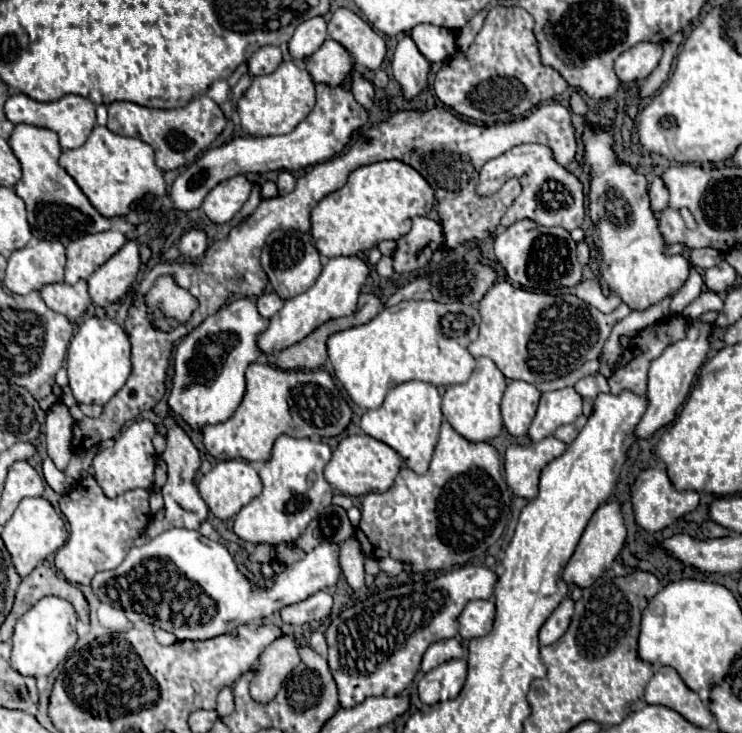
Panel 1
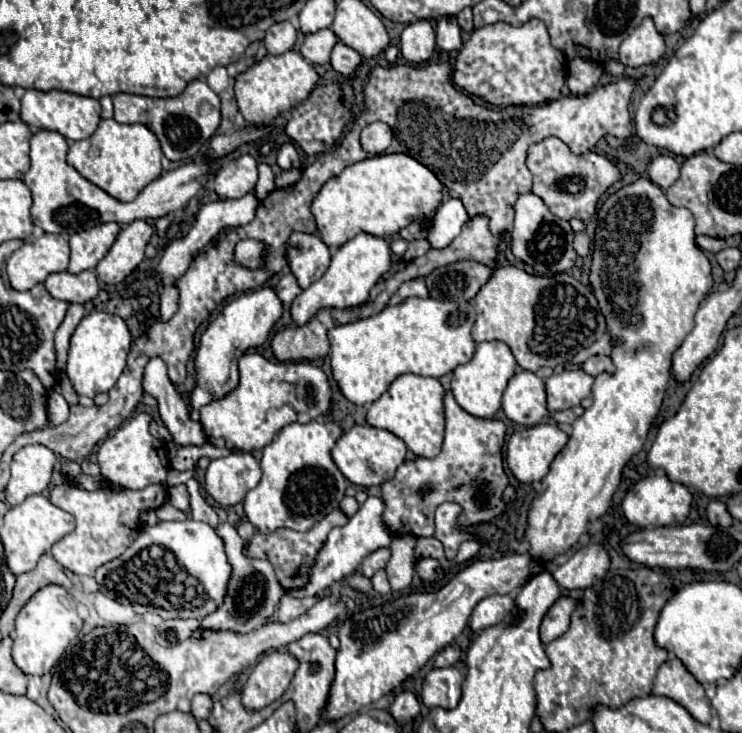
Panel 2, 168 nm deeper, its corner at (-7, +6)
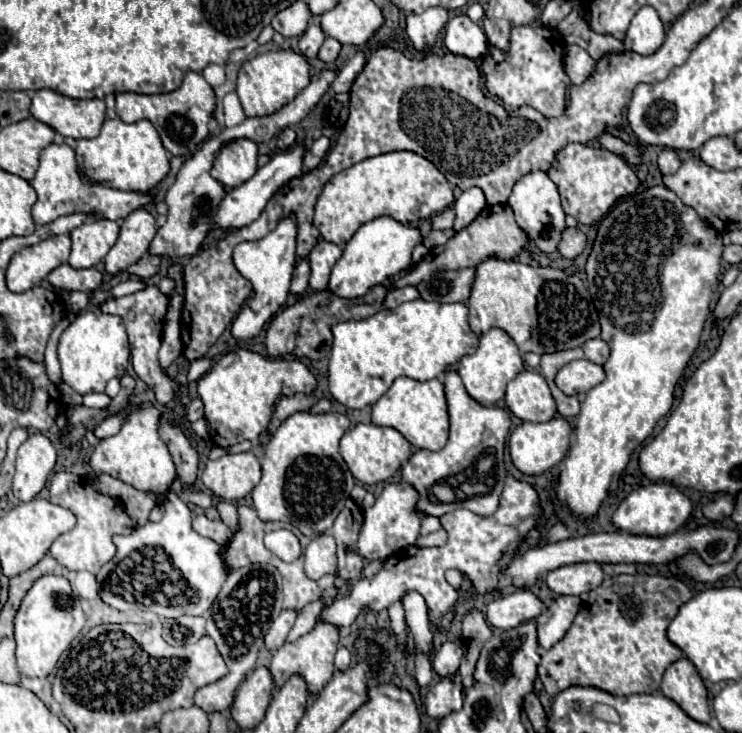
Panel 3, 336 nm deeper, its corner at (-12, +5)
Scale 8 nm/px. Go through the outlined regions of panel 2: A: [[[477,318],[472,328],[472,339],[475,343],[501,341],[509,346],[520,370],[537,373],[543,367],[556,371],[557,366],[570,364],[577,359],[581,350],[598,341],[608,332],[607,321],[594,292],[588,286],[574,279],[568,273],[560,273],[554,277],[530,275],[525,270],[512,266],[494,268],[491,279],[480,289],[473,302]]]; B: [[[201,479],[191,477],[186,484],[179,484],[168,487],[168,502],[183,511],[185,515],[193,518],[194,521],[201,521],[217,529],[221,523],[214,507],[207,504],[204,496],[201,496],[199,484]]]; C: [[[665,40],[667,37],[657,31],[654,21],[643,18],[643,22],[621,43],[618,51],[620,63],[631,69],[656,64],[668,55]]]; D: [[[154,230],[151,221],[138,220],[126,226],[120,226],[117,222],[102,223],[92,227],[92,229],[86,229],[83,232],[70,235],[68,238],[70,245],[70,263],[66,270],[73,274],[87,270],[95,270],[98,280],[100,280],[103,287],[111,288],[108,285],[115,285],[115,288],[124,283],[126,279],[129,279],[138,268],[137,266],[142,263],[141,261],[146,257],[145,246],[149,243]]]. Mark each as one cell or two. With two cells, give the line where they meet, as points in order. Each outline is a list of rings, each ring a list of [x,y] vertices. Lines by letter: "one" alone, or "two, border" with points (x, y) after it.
A: one
B: two, border (186, 484), (185, 487), (189, 496), (189, 516)
C: one
D: two, border (122, 226), (106, 253), (96, 264), (95, 269)

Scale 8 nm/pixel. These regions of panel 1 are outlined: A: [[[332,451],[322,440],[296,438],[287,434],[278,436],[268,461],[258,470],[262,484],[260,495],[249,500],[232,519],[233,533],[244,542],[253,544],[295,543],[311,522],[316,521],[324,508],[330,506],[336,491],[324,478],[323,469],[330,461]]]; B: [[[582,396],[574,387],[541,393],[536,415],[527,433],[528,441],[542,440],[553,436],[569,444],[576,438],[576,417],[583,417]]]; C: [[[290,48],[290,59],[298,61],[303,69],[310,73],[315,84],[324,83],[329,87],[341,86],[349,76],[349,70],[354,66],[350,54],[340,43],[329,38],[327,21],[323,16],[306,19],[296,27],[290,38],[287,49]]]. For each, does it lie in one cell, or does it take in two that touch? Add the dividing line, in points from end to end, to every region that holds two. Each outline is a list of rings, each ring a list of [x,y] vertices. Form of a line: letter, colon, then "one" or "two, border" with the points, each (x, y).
A: one
B: two, border (575, 424), (572, 422), (564, 423), (553, 432), (553, 435)
C: two, border (328, 38), (313, 51), (299, 62)

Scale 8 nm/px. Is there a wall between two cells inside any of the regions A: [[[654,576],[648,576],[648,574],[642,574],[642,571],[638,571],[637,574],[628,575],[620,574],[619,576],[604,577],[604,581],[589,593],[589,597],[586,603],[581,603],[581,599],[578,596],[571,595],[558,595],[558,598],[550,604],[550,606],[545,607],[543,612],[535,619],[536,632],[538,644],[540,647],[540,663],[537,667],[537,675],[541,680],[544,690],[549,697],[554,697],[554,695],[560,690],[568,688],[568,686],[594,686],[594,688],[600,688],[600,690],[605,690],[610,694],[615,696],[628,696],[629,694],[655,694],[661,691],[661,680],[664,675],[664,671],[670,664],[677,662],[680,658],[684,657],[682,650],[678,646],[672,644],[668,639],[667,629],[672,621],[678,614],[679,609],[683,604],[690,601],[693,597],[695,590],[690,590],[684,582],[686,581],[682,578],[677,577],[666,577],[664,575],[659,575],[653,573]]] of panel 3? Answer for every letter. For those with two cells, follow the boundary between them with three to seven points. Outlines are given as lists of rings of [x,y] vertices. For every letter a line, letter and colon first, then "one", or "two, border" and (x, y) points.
A: two, border (581, 603), (563, 636), (554, 645), (540, 650)

